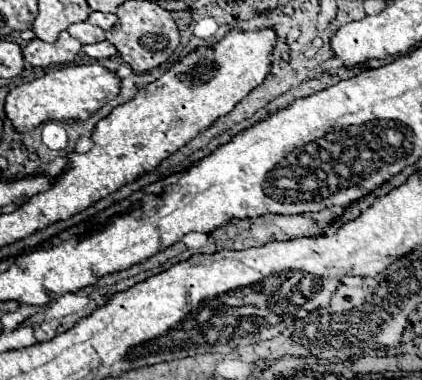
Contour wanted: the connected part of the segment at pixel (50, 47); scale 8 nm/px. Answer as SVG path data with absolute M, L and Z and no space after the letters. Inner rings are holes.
M62 32L60 38L54 44L42 42L38 38L30 40L28 46L22 50L26 62L30 62L32 66L50 66L50 64L68 64L76 58L76 54L80 52L82 44L78 40L74 40L68 32Z

